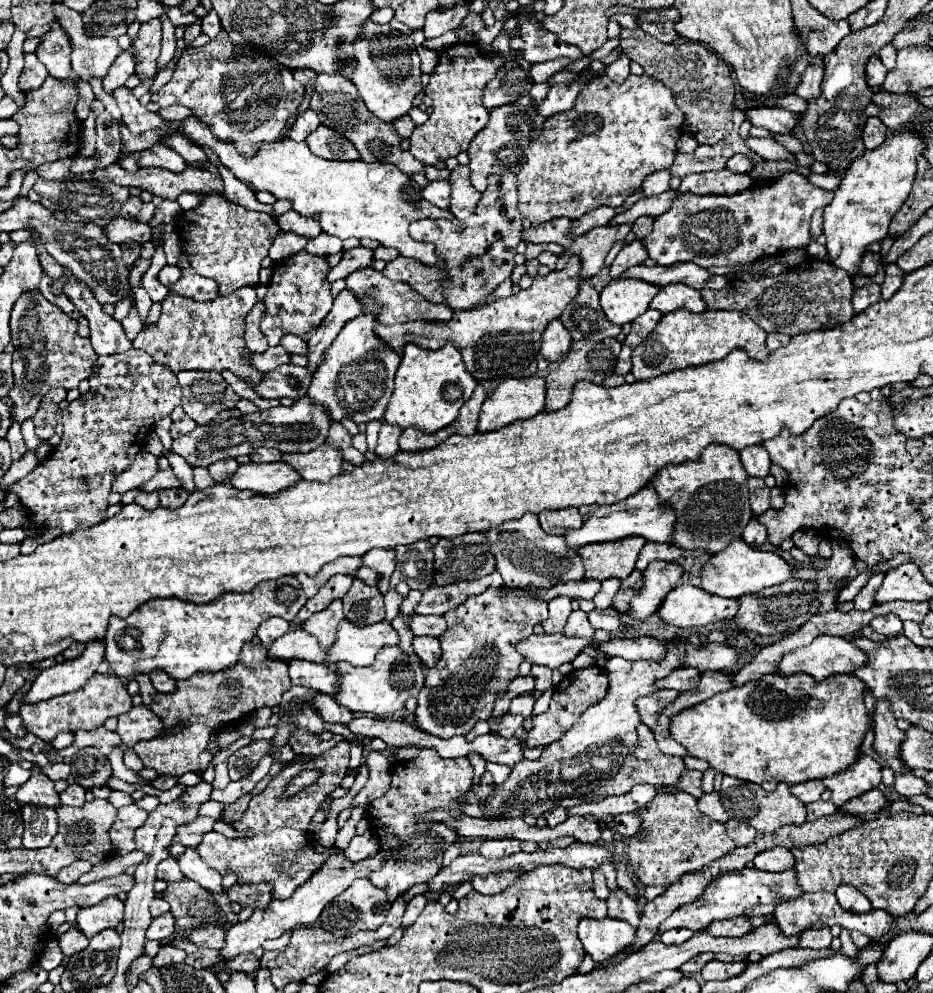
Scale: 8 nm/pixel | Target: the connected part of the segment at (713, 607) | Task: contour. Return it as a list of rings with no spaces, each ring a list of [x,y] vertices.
[[[692,584],[678,586],[666,594],[656,614],[672,626],[696,628],[736,614],[736,602],[732,598],[720,598],[696,588]]]

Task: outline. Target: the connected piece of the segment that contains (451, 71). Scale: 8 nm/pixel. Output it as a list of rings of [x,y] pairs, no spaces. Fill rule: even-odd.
[[[512,32],[498,34],[492,44],[492,48],[502,56],[498,60],[486,58],[482,50],[468,42],[454,44],[440,54],[438,66],[430,74],[430,82],[424,88],[424,94],[432,98],[432,114],[422,126],[416,126],[410,136],[410,154],[422,164],[436,164],[438,160],[446,160],[468,150],[472,138],[488,124],[490,112],[482,104],[482,96],[486,84],[494,78],[502,62],[514,54],[514,50],[508,46],[508,34]]]

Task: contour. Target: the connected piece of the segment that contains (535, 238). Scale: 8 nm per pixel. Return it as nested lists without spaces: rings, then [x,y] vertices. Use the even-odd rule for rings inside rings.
[[[558,218],[556,222],[548,222],[544,226],[532,226],[522,232],[524,242],[556,242],[564,248],[574,244],[574,238],[570,236],[570,226],[572,220],[568,218]]]

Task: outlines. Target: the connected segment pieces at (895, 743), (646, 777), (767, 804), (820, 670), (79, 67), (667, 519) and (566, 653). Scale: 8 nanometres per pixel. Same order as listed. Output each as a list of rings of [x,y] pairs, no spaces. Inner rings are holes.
[[[876,702],[876,710],[874,710],[874,752],[882,758],[882,762],[898,772],[898,774],[908,774],[912,772],[902,756],[900,756],[900,744],[904,742],[906,734],[896,726],[896,718],[892,716],[892,712],[888,710],[888,702]]]
[[[642,724],[638,734],[640,734],[640,746],[636,746],[636,750],[632,752],[632,758],[626,758],[626,762],[620,768],[620,772],[614,778],[610,778],[604,786],[600,786],[598,790],[594,790],[590,794],[590,802],[602,800],[602,798],[608,798],[608,796],[626,794],[636,784],[674,784],[674,782],[678,782],[680,774],[686,770],[684,768],[684,760],[680,756],[666,756],[666,754],[662,754],[660,748],[658,748],[656,738],[654,738],[654,734],[652,734],[652,730],[648,726]]]
[[[724,776],[722,788],[720,788],[720,802],[730,818],[736,818],[740,822],[754,826],[758,830],[758,834],[772,834],[786,824],[800,826],[806,822],[806,806],[796,796],[790,794],[788,784],[784,784],[784,782],[780,782],[774,792],[766,792],[758,784],[752,784],[752,782],[748,784],[738,778]]]
[[[818,636],[810,646],[796,648],[782,656],[778,674],[812,674],[816,680],[824,680],[830,674],[850,674],[866,662],[866,654],[852,646],[846,638]]]
[[[54,2],[52,10],[56,22],[66,30],[72,44],[72,70],[80,80],[90,82],[92,78],[104,78],[116,56],[122,52],[118,42],[108,36],[90,36],[86,34],[80,14],[62,2]]]
[[[644,486],[636,494],[624,498],[622,502],[600,506],[596,512],[590,514],[590,518],[582,524],[578,530],[566,530],[564,540],[568,548],[582,548],[586,544],[594,542],[612,542],[628,536],[642,536],[648,542],[668,542],[670,534],[674,530],[674,514],[670,508],[666,508],[656,492],[650,486]]]
[[[540,634],[540,636],[530,636],[526,640],[520,640],[516,644],[516,650],[518,654],[524,656],[524,660],[554,670],[564,662],[572,662],[582,652],[584,646],[594,642],[596,640],[582,642],[582,638],[566,638],[564,634]]]

